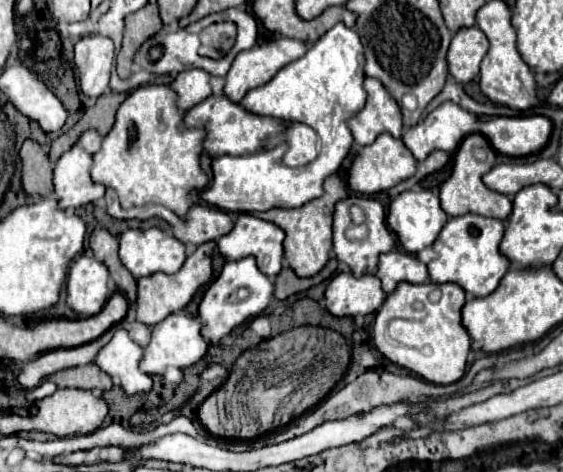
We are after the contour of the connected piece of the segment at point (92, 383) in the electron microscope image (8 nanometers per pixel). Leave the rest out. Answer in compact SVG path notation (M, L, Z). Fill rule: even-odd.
M96 364L76 366L72 380L52 380L58 388L84 388L84 390L110 390L112 380Z

